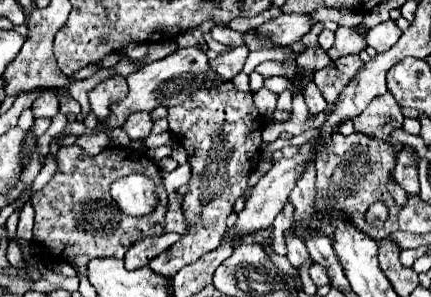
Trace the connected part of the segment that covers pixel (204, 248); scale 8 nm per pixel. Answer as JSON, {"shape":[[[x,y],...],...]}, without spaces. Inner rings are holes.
{"shape":[[[233,82],[193,92],[183,104],[169,108],[167,120],[173,138],[187,150],[187,162],[191,166],[189,190],[181,204],[183,216],[189,222],[189,234],[183,234],[167,252],[155,256],[149,266],[157,274],[175,276],[183,266],[199,260],[221,244],[227,232],[225,220],[233,212],[235,200],[243,194],[251,172],[259,164],[265,120],[255,108],[253,94],[237,90]]]}

